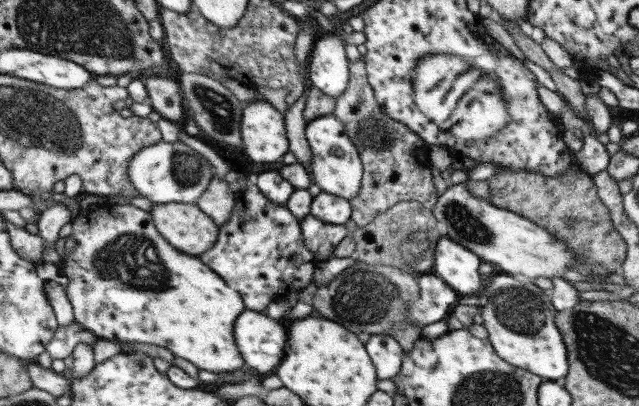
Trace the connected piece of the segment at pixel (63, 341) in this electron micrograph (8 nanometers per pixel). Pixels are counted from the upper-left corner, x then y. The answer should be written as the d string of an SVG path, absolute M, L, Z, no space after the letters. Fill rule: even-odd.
M71 321L67 326L58 326L52 334L51 340L45 346L45 352L51 359L64 359L72 353L78 342L95 343L97 337L82 327L78 322Z

